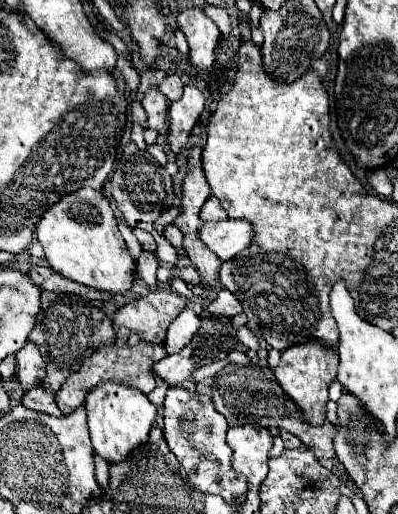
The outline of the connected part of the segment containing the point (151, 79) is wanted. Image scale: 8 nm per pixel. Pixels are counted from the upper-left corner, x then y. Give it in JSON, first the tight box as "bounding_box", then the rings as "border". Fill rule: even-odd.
{"bounding_box":[137,69,165,101],"border":[[[149,69],[145,73],[141,73],[141,85],[137,89],[137,101],[143,101],[145,97],[145,91],[151,89],[151,87],[157,87],[165,77],[165,71],[159,71],[159,69]]]}

